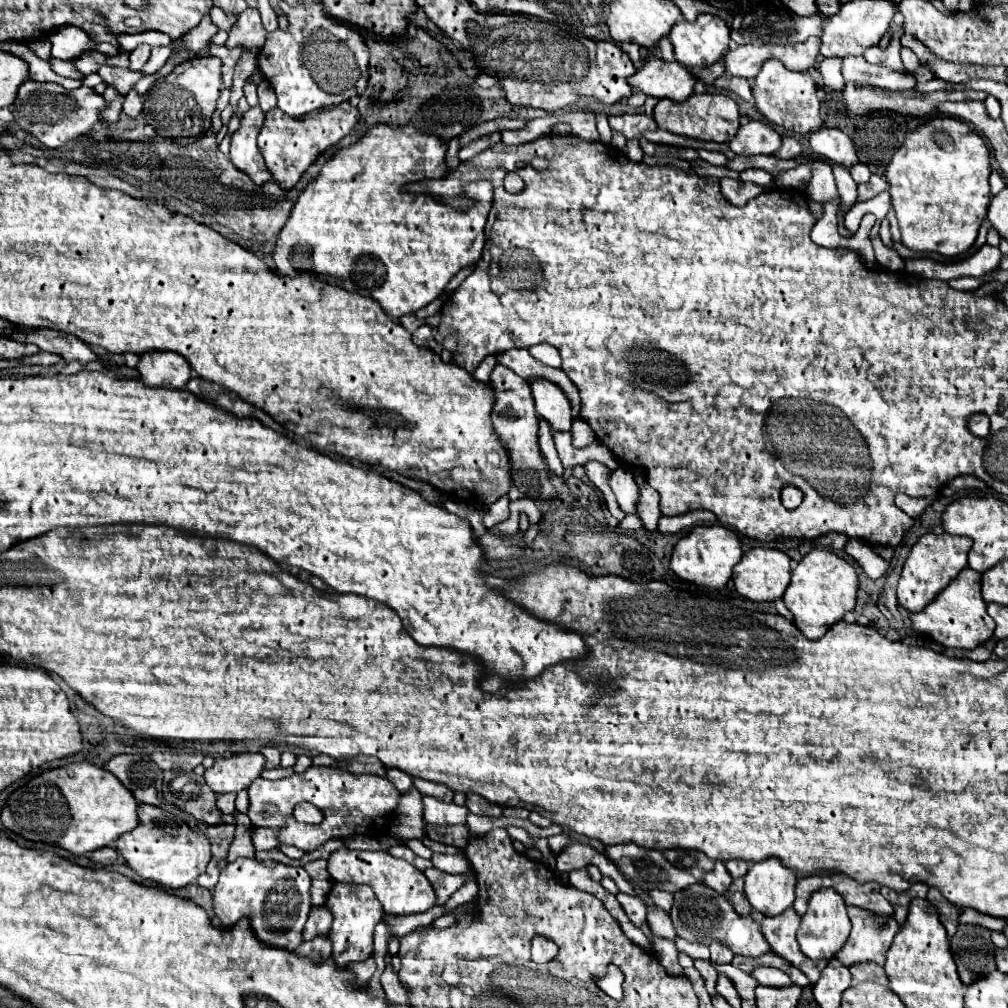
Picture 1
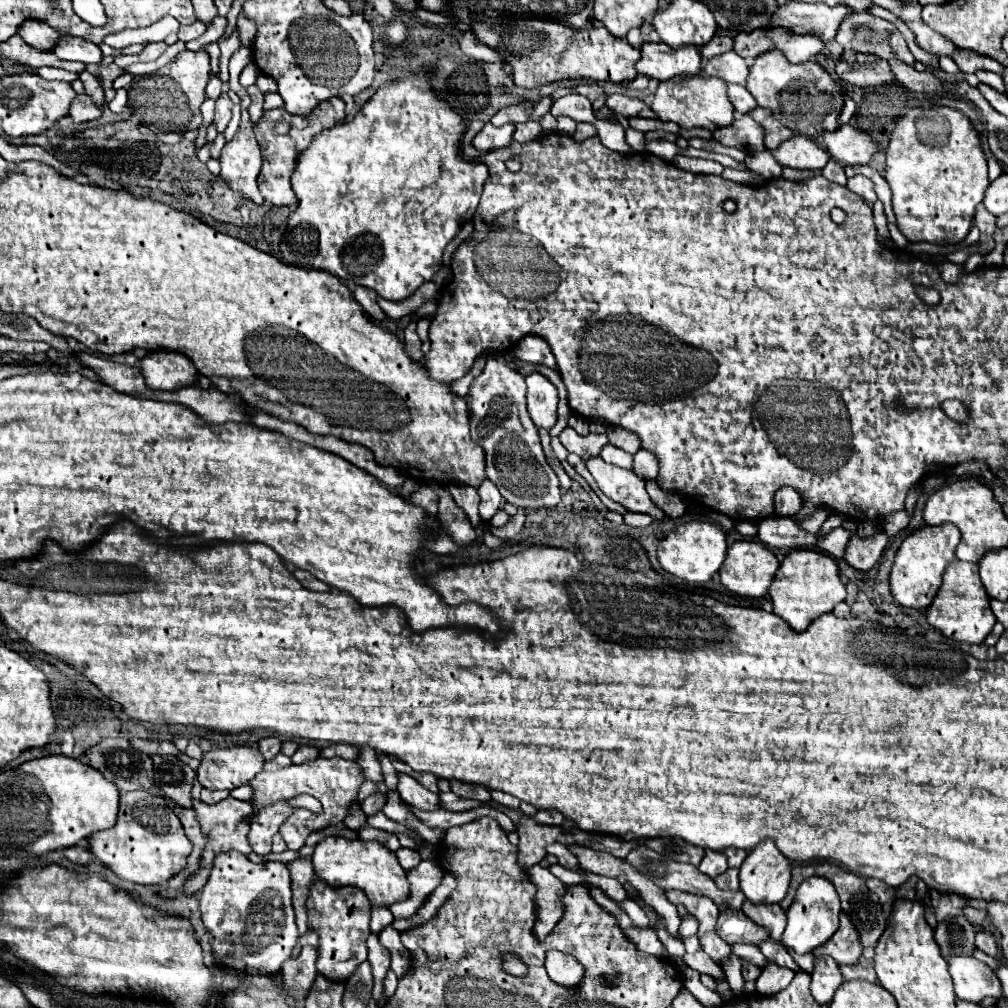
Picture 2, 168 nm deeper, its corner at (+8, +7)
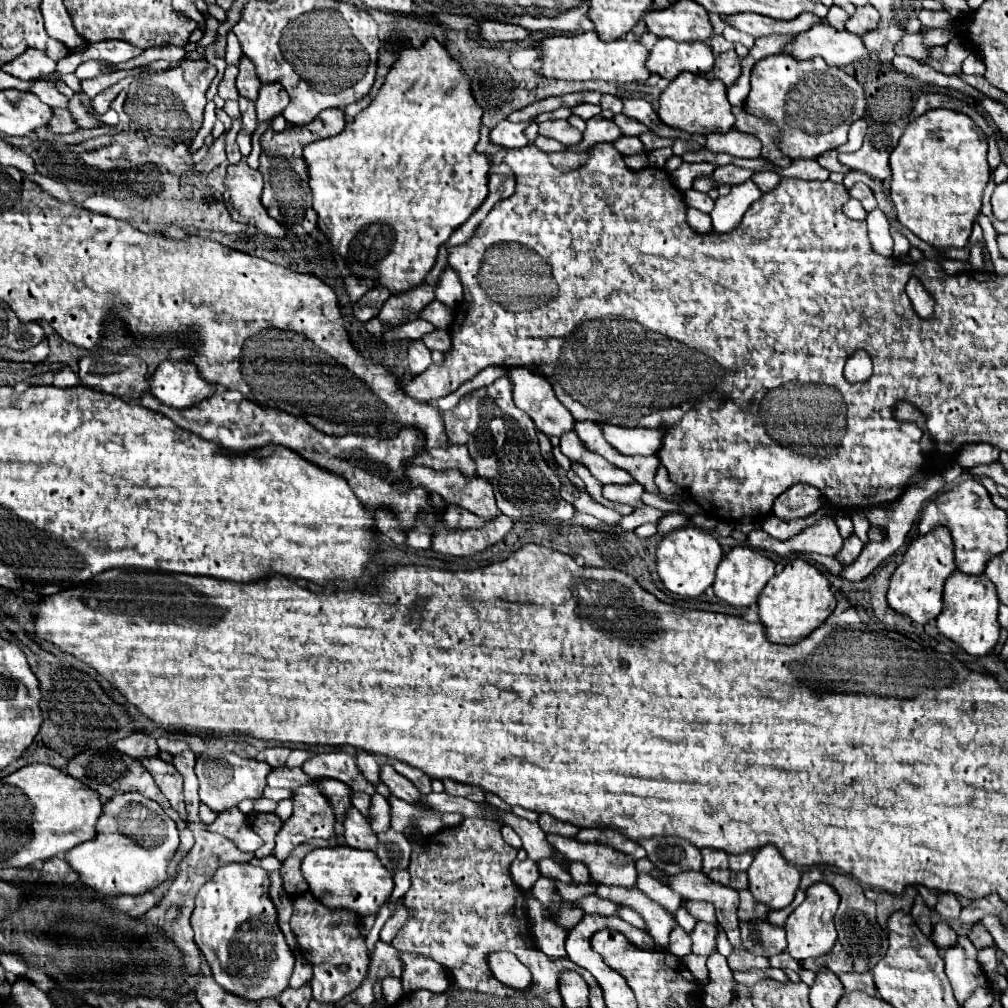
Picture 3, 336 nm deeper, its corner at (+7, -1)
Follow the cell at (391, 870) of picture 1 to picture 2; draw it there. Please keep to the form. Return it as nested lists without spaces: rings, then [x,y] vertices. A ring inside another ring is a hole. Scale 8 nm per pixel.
[[[326,838],[322,840],[314,854],[312,864],[316,876],[330,886],[356,886],[366,892],[372,906],[392,906],[400,900],[408,898],[408,874],[400,868],[396,854],[388,850],[380,842],[364,842],[364,840],[348,840],[348,838]]]

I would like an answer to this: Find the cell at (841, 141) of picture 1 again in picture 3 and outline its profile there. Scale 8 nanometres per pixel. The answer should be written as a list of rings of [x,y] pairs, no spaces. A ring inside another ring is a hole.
[[[873,124],[867,130],[863,146],[851,154],[839,154],[839,162],[851,170],[865,172],[873,180],[887,180],[891,176],[889,156],[895,150],[901,130],[895,124]]]

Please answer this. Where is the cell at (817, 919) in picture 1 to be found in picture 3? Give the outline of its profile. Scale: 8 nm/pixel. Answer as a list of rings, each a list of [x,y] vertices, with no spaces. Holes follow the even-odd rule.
[[[813,884],[807,888],[807,896],[803,900],[801,906],[797,906],[791,916],[785,922],[785,930],[787,930],[787,952],[795,958],[795,960],[805,960],[805,958],[815,958],[815,956],[823,956],[827,954],[835,940],[837,940],[837,932],[835,932],[835,912],[839,906],[839,896],[835,892],[833,886],[829,884]]]

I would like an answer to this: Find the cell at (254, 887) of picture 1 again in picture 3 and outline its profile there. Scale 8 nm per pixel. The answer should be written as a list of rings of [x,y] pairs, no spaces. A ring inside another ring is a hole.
[[[227,864],[221,866],[213,878],[203,884],[203,888],[197,894],[197,906],[191,916],[191,926],[195,932],[195,944],[199,946],[201,954],[205,956],[207,964],[211,966],[213,978],[219,986],[223,986],[227,992],[247,998],[247,1000],[265,1000],[265,998],[277,998],[287,986],[293,972],[293,954],[285,942],[285,936],[281,934],[277,926],[277,910],[273,902],[269,900],[269,874],[255,866],[255,864]]]

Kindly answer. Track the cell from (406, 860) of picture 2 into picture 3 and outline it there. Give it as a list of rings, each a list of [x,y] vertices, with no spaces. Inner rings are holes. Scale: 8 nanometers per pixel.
[[[395,872],[393,874],[393,882],[395,882],[395,886],[393,886],[393,892],[391,892],[391,896],[389,896],[389,902],[397,902],[407,890],[409,890],[409,886],[411,886],[411,880],[409,880],[409,872]]]

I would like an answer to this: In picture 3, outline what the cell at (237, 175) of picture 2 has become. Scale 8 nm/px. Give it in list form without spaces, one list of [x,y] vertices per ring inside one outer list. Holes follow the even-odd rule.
[[[245,162],[227,166],[225,176],[225,192],[223,204],[227,206],[231,218],[235,222],[251,224],[265,232],[269,238],[285,238],[285,228],[269,218],[267,210],[261,206],[261,192],[263,192],[263,176],[259,170],[251,170]]]

